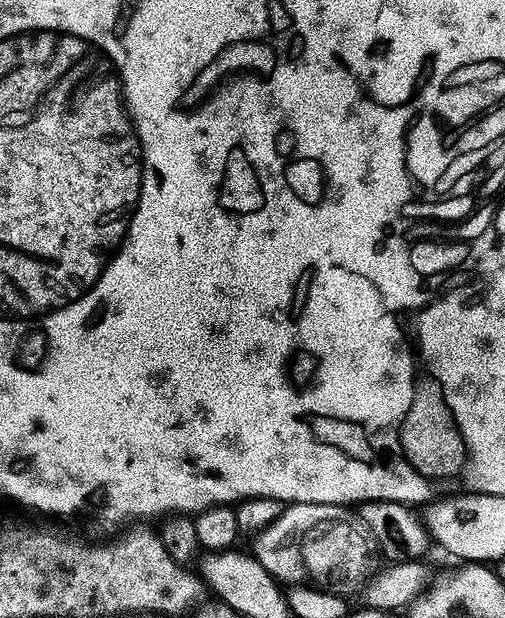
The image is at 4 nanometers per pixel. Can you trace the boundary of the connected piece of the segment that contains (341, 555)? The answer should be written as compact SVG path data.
M293 502L285 505L284 511L265 530L255 535L256 543L250 547L251 553L260 561L262 568L266 568L268 575L285 587L312 586L315 590L327 590L330 594L355 595L376 573L378 554L368 529L353 511L351 514L348 510L351 509L347 505L334 502Z

